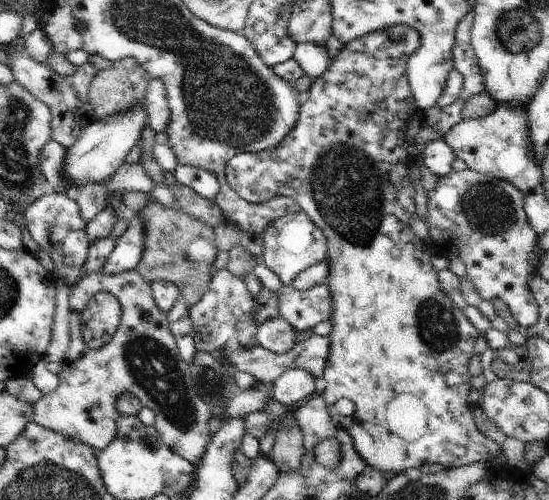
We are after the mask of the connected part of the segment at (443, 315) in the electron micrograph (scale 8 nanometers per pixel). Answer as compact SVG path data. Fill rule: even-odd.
M393 25L393 27L389 27L386 29L381 29L379 31L373 31L373 33L369 33L369 35L365 35L365 37L359 37L359 39L355 39L355 41L349 41L349 45L344 45L343 49L339 51L339 54L335 59L333 59L331 65L329 65L329 69L321 75L319 78L315 78L314 83L310 86L308 90L308 94L306 97L302 99L302 104L300 105L300 113L297 122L295 123L295 127L293 127L292 131L289 131L285 135L285 139L277 145L277 147L271 147L271 149L263 149L263 151L249 151L244 153L236 154L234 157L231 157L224 168L224 173L226 176L226 181L231 185L231 189L235 191L244 201L253 204L261 204L266 203L273 199L273 197L277 196L286 196L291 197L291 199L295 199L299 205L301 205L302 210L304 213L309 215L309 219L323 231L323 235L327 237L327 241L329 241L329 251L327 255L327 262L329 263L329 275L327 275L326 285L329 285L329 291L331 291L331 301L333 301L333 313L331 313L331 321L333 321L333 329L331 331L331 349L329 349L329 359L327 359L327 367L325 367L324 375L322 376L322 385L321 385L321 395L323 399L325 399L326 407L328 413L330 414L331 421L333 421L333 425L339 427L339 429L343 429L343 431L347 431L349 435L351 435L351 439L353 439L353 445L355 447L355 451L359 453L359 457L369 467L373 467L373 469L377 469L377 471L381 471L381 473L390 473L393 475L406 473L408 468L420 468L425 464L432 465L434 463L439 464L440 467L444 468L457 468L463 467L465 465L471 465L471 463L477 462L489 462L493 457L501 455L502 447L497 445L491 441L491 439L487 439L485 435L483 435L477 429L475 425L475 421L472 415L473 408L469 407L469 403L467 403L467 399L469 399L469 391L471 391L471 375L469 373L468 364L469 359L473 357L474 354L474 346L475 341L477 341L477 337L480 335L480 331L475 329L471 322L465 316L465 313L459 307L455 306L455 303L443 293L441 287L439 287L439 275L433 265L431 263L432 252L427 246L427 243L423 242L413 231L411 231L411 219L416 215L415 203L413 197L415 197L415 187L413 187L413 182L411 179L408 178L408 160L411 158L412 154L412 147L413 147L413 139L411 135L415 135L424 125L423 123L423 111L418 108L415 104L415 99L413 99L413 95L411 94L410 84L407 78L407 63L409 62L409 57L419 49L421 44L421 35L413 29L413 27L408 27L407 25ZM341 398L349 399L349 401L353 401L355 403L355 411L351 413L349 417L343 417L340 415L335 409L335 403Z

